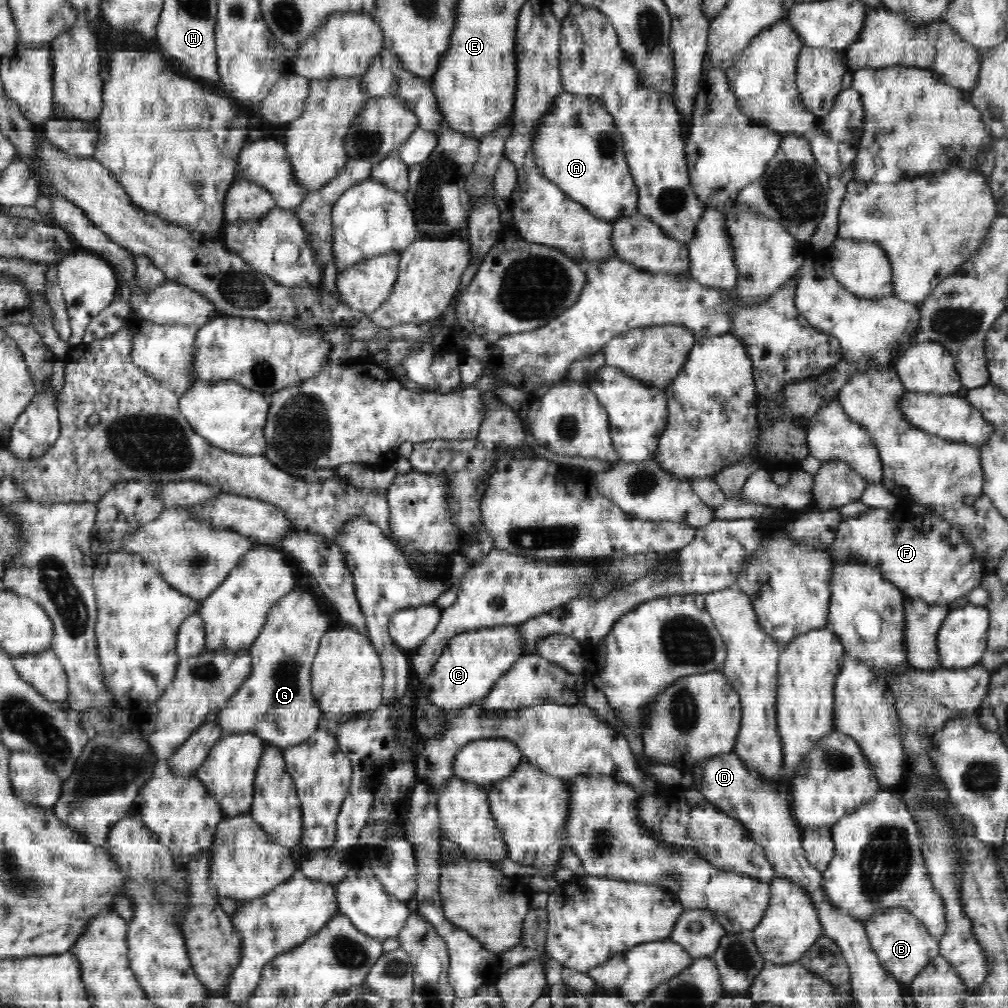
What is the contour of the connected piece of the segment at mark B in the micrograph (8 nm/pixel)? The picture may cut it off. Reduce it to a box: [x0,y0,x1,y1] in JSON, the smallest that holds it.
[865,905,940,990]

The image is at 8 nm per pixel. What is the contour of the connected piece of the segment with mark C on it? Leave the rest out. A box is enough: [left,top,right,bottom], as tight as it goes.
[425,624,522,713]

